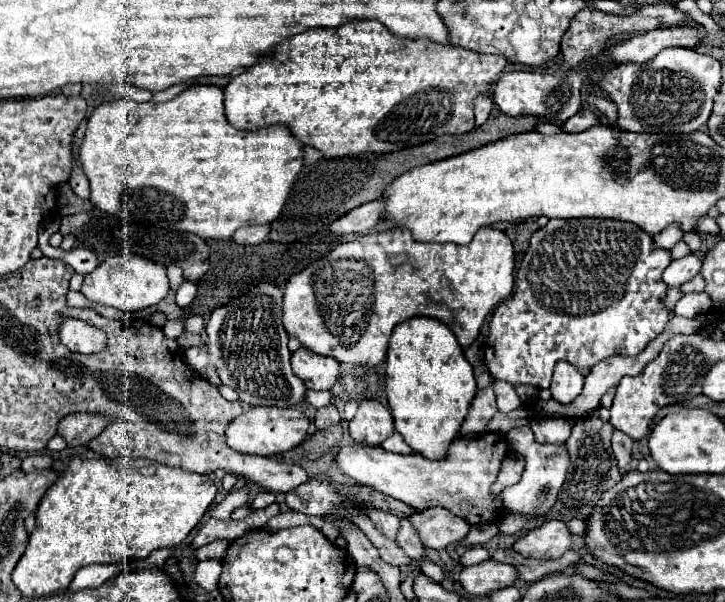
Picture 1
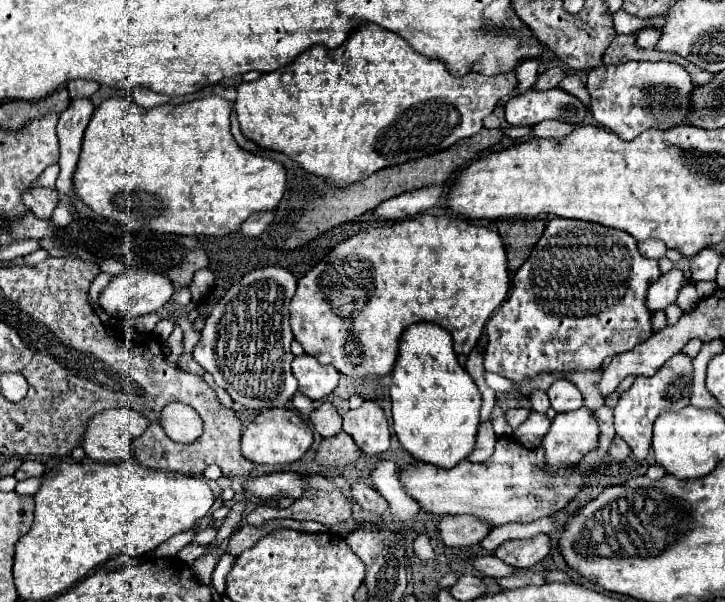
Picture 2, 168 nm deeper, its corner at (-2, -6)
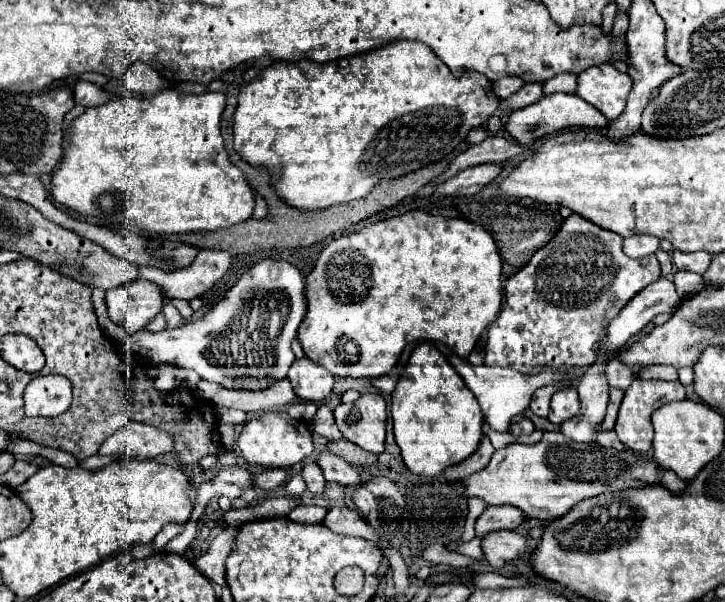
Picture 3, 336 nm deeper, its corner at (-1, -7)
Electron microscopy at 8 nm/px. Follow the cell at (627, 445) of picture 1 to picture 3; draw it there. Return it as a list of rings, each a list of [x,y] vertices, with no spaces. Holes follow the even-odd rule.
[[[609,431],[609,433],[599,433],[597,435],[597,443],[599,445],[603,445],[603,447],[613,447],[613,449],[625,449],[625,445],[617,439],[617,435],[615,435],[615,431]]]

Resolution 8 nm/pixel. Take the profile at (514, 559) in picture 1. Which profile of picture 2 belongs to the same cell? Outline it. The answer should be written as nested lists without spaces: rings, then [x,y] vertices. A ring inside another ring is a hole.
[[[476,556],[470,560],[470,564],[478,570],[478,572],[484,572],[484,576],[510,576],[514,572],[518,572],[516,568],[500,562],[496,556]]]

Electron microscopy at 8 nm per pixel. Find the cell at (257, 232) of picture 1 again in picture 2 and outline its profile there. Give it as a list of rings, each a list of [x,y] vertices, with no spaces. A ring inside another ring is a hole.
[[[268,212],[268,214],[252,214],[252,218],[248,218],[248,222],[244,222],[242,226],[242,232],[246,236],[260,236],[266,226],[272,222],[274,218],[274,212]]]

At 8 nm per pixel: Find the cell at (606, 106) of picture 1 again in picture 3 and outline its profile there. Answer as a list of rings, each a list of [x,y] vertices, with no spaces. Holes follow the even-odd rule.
[[[561,73],[549,81],[543,83],[543,93],[575,93],[577,91],[577,75],[571,73]]]

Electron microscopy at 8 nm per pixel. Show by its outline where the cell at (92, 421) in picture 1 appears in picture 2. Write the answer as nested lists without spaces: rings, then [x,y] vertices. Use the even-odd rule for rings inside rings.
[[[104,410],[90,420],[82,448],[92,460],[130,460],[134,456],[132,442],[146,430],[146,426],[148,420],[134,410]]]

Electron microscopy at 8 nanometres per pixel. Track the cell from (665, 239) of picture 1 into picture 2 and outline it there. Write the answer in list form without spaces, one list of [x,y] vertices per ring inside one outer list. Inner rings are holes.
[[[644,240],[644,242],[638,242],[638,246],[640,246],[640,254],[644,254],[644,258],[652,258],[652,260],[660,260],[668,250],[664,246],[664,242],[660,242],[660,240]]]

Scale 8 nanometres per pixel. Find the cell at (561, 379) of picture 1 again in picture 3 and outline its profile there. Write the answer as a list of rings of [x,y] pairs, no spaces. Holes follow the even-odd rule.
[[[559,389],[553,397],[551,397],[551,411],[549,411],[549,421],[559,425],[565,419],[571,419],[579,413],[579,395],[577,389]]]

